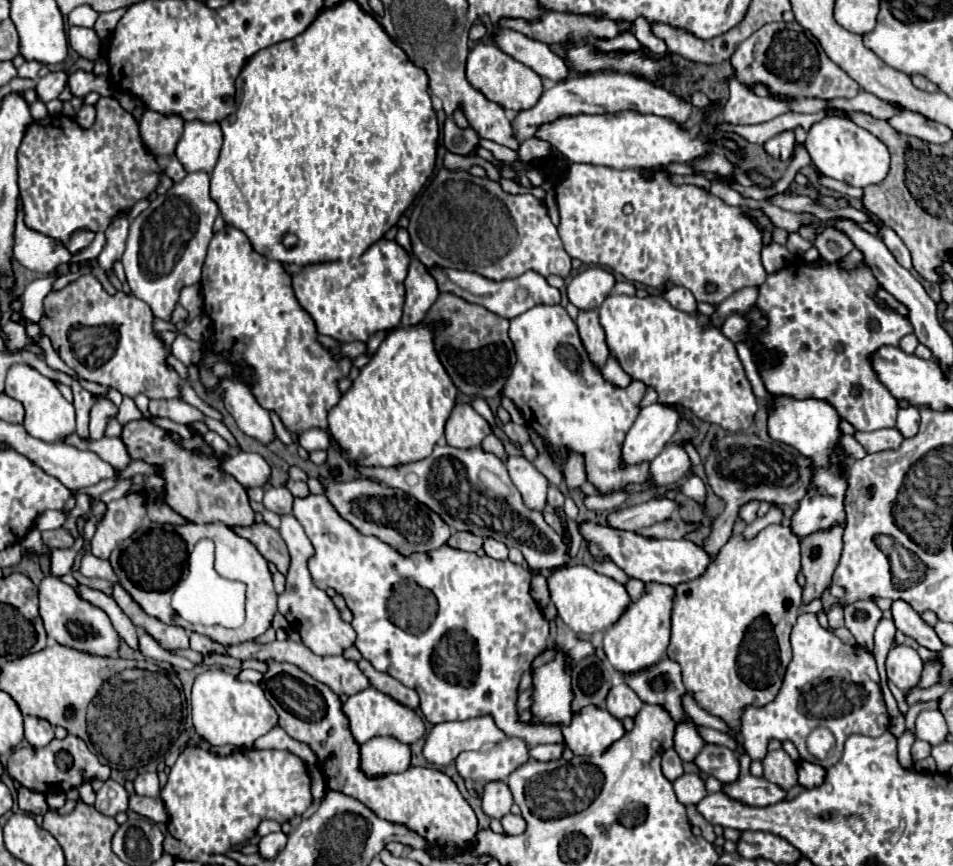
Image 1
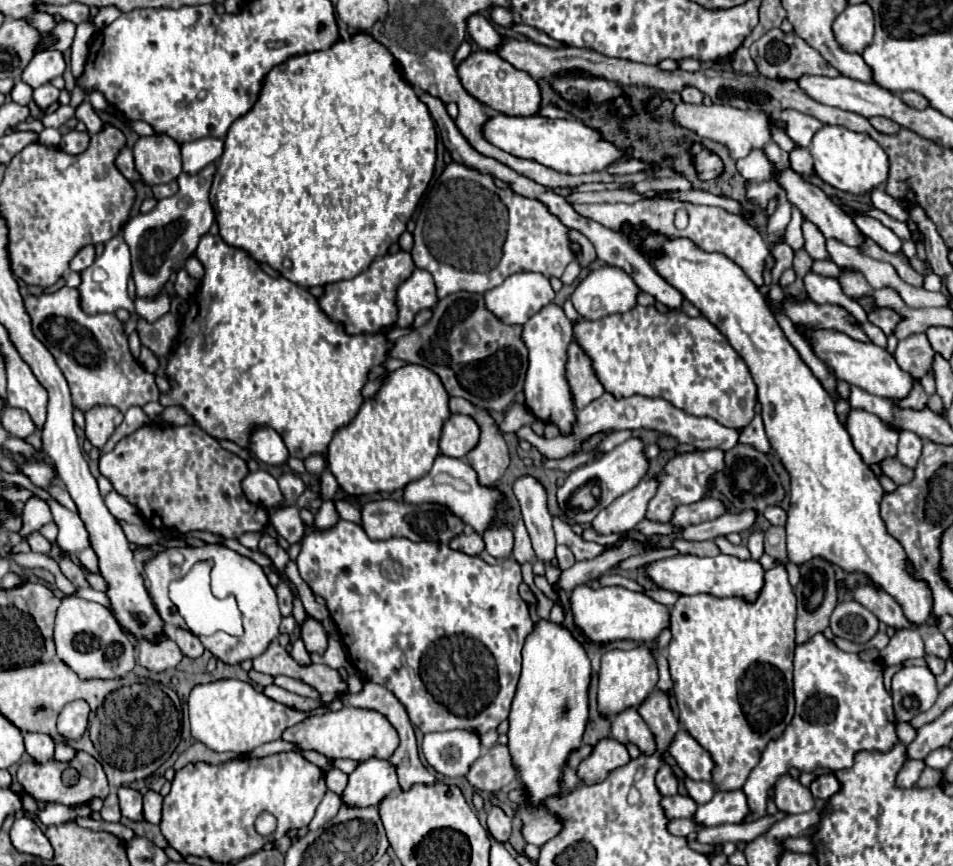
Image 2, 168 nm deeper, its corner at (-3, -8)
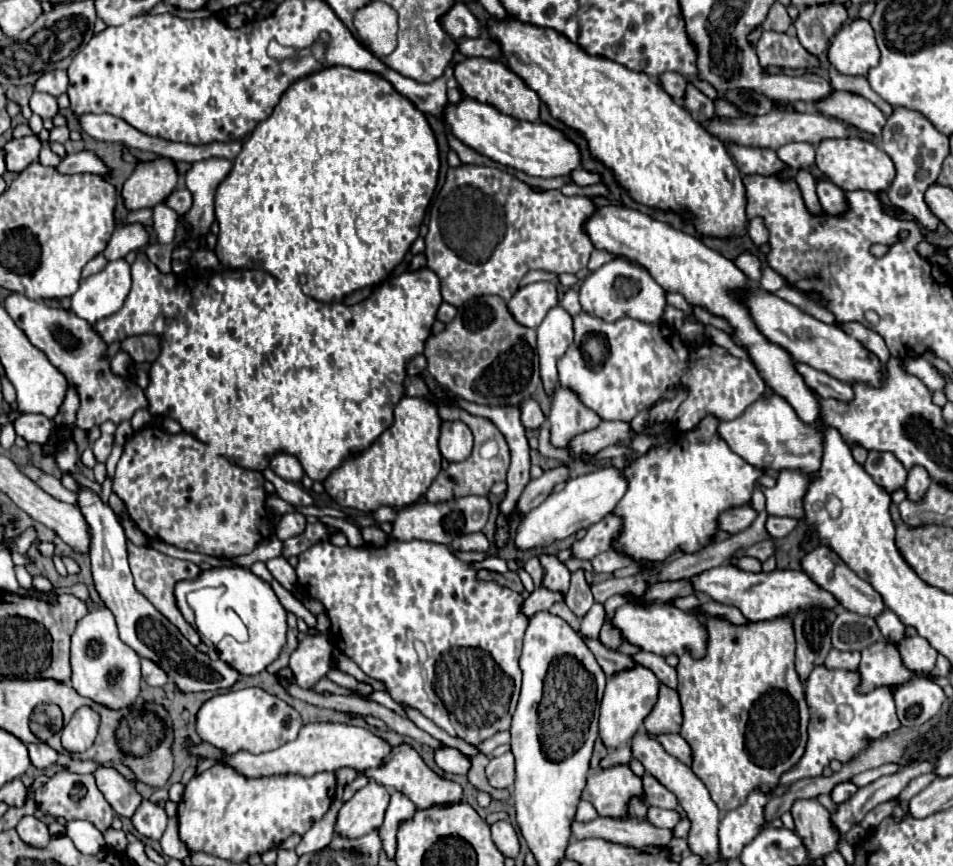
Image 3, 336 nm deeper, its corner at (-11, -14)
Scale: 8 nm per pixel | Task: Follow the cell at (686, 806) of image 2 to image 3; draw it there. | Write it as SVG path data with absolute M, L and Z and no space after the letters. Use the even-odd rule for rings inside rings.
M649 808L647 810L647 822L651 822L657 828L673 828L679 822L679 814L675 810Z

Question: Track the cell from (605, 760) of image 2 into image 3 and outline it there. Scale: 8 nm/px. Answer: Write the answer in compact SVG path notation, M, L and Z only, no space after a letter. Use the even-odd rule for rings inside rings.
M615 766L589 774L587 786L581 794L583 800L591 802L599 816L625 818L627 804L631 798L643 798L643 784L629 766Z

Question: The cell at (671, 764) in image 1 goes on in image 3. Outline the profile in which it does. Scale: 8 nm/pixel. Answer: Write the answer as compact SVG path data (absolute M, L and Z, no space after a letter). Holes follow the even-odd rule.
M651 774L643 776L643 790L645 790L645 800L647 806L657 806L665 810L675 810L677 808L677 798L671 794L663 784L659 784Z

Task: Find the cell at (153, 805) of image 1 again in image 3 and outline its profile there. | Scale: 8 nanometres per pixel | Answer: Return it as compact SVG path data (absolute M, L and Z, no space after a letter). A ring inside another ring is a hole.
M101 766L93 772L97 788L105 796L105 800L111 804L111 808L119 816L133 816L137 806L141 804L141 796L135 790L133 784L129 784L113 766Z

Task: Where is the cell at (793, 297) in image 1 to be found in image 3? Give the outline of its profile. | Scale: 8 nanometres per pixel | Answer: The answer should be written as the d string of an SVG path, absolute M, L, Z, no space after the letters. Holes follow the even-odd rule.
M869 452L867 462L865 462L865 470L889 494L903 488L905 480L907 480L907 472L905 472L903 464L893 454Z

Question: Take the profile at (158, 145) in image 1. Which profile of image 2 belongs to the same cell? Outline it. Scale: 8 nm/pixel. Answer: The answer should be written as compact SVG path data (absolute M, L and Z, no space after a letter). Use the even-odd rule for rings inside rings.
M165 134L141 136L133 146L135 168L143 184L167 184L181 174L181 148Z

